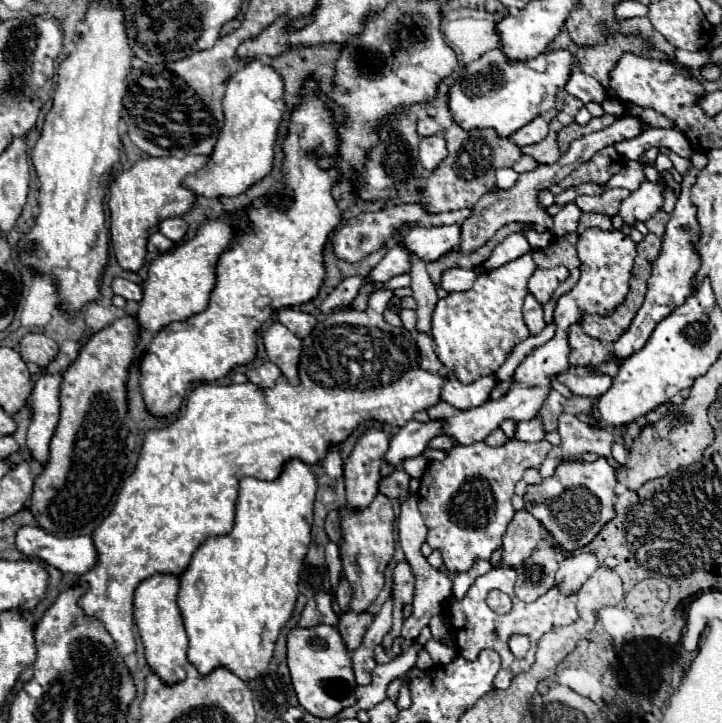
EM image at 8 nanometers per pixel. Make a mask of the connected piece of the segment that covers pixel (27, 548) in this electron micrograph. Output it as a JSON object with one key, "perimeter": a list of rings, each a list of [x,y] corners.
{"perimeter":[[[26,525],[18,531],[18,549],[26,557],[36,557],[60,569],[62,573],[74,573],[74,575],[84,575],[98,561],[92,537],[60,539],[44,531],[42,527],[32,527],[32,525]]]}

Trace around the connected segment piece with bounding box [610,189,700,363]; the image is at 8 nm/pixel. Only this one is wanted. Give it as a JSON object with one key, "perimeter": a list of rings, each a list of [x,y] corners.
{"perimeter":[[[682,189],[680,199],[676,203],[676,209],[672,211],[672,219],[670,219],[670,223],[666,227],[666,235],[662,237],[662,253],[654,261],[654,267],[652,267],[652,277],[648,281],[646,301],[640,307],[640,311],[636,313],[630,329],[618,341],[614,341],[610,345],[612,353],[614,353],[614,363],[630,357],[634,351],[640,351],[646,345],[648,337],[652,335],[654,327],[690,297],[692,281],[694,281],[694,275],[696,275],[698,263],[700,263],[700,259],[698,259],[698,255],[696,255],[694,247],[692,247],[694,239],[698,239],[696,207],[690,203],[690,193],[686,189]]]}

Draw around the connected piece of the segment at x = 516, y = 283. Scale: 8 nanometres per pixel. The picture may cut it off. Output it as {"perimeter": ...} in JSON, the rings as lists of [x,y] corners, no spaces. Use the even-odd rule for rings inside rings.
{"perimeter":[[[526,253],[498,269],[480,273],[468,291],[450,293],[436,303],[432,315],[432,337],[436,355],[446,369],[462,383],[472,383],[492,375],[510,357],[512,349],[530,337],[522,317],[524,297],[528,295],[528,279],[536,271],[532,253]]]}

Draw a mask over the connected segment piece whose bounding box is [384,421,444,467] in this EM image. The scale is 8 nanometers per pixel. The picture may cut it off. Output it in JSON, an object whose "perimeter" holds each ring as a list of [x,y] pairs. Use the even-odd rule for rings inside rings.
{"perimeter":[[[412,421],[412,423],[404,425],[390,439],[390,447],[384,455],[384,461],[390,467],[398,467],[402,461],[406,461],[410,457],[418,457],[426,449],[428,441],[442,433],[442,427],[444,427],[442,421],[428,421],[428,423]]]}

